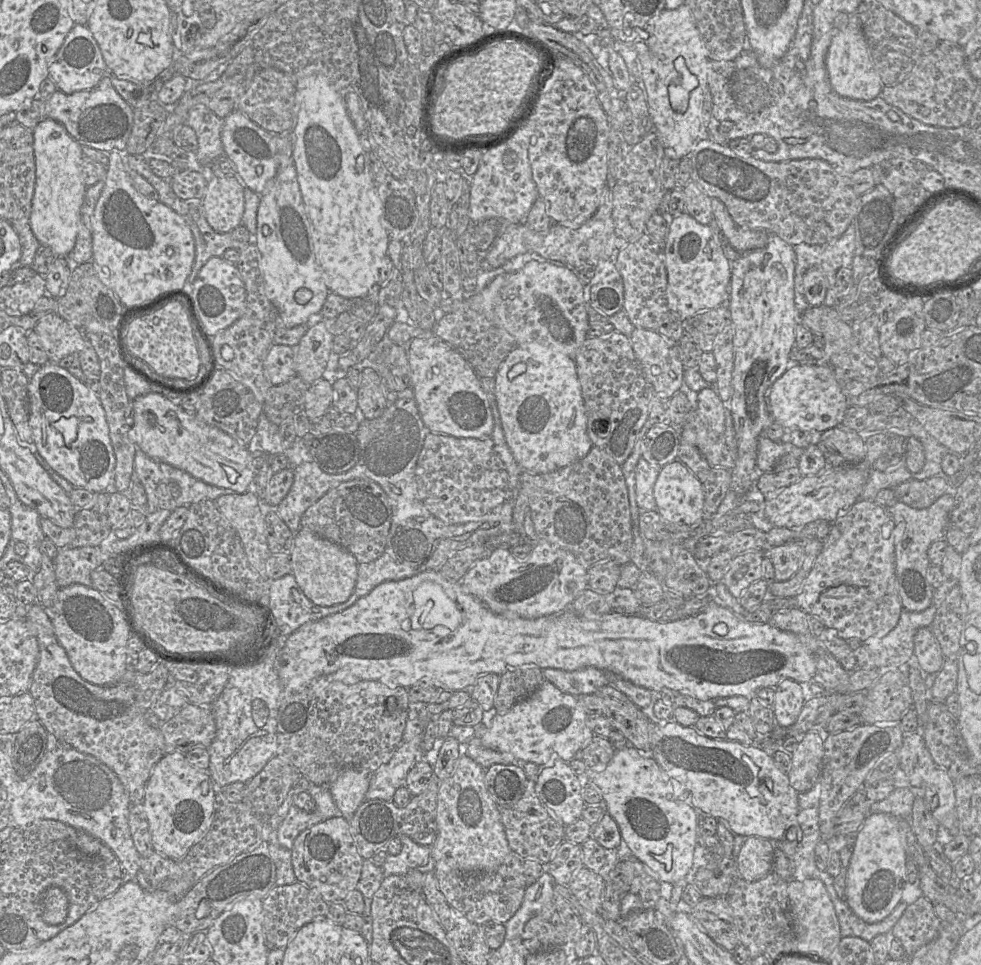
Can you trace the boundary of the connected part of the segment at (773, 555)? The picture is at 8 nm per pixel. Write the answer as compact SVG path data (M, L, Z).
M790 541L773 546L763 554L769 557L773 563L776 581L788 580L802 568L802 541Z

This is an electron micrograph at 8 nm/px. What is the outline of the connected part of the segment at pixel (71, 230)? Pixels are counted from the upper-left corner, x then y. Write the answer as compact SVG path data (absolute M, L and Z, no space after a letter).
M44 118L32 130L36 178L30 226L40 244L51 248L56 256L66 257L76 243L87 188L80 164L82 146L60 122L51 118Z

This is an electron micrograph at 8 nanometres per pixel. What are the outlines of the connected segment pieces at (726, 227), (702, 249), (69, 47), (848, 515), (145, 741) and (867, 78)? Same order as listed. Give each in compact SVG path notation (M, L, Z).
M713 198L711 209L723 237L740 254L762 248L767 244L770 233L745 229L737 225L721 201Z
M687 213L674 216L664 244L664 258L670 312L685 320L698 312L727 304L731 262L724 255L720 238L709 225L698 223Z
M75 23L49 64L49 76L58 90L71 94L94 89L106 75L109 71L95 38L86 25Z
M859 499L831 523L822 550L795 596L794 606L817 616L826 627L835 629L844 640L858 638L865 641L886 636L896 627L904 609L895 575L895 550L905 528L905 520L900 514L889 512L873 500Z
M39 604L29 607L27 620L33 627L39 644L39 658L28 689L34 700L36 719L62 746L91 755L109 767L125 788L130 805L142 803L147 780L156 763L165 755L160 727L149 723L149 711L143 710L137 704L132 684L97 686L85 681L74 670L65 650L54 635L48 615Z
M857 12L849 14L847 25L833 37L826 55L825 65L829 83L838 95L861 101L870 101L881 96L884 84L873 65Z

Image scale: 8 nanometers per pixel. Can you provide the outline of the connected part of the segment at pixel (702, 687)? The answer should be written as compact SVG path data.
M432 570L398 581L385 581L376 586L369 594L359 598L349 608L322 619L311 621L287 636L281 642L281 666L279 678L281 679L281 682L283 682L283 688L286 683L295 676L311 678L326 676L346 684L374 680L379 681L388 687L402 686L405 688L412 687L417 681L425 681L426 684L431 684L445 691L470 690L469 692L471 694L471 687L480 675L486 673L501 675L510 670L529 667L538 667L541 669L555 668L565 671L574 671L585 667L596 667L609 674L627 679L652 692L659 692L664 688L669 688L680 694L688 695L699 700L715 700L732 696L751 697L754 696L759 689L765 687L775 688L785 679L792 679L801 684L809 684L813 681L816 671L815 659L812 653L795 634L780 630L770 622L752 623L749 621L742 621L728 608L718 605L713 602L712 599L707 610L703 613L692 617L684 617L672 622L656 622L638 614L605 614L599 618L585 618L573 612L571 606L562 612L549 616L527 619L493 613L475 597L466 593L462 589L460 582L454 582L447 579L439 570Z

